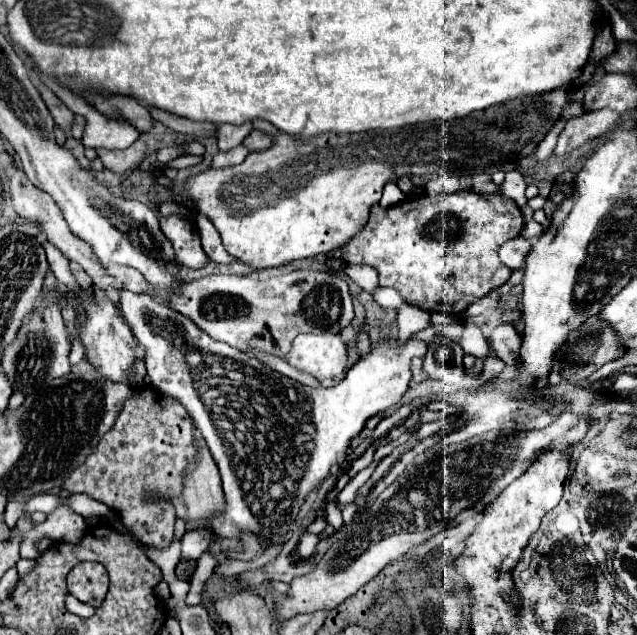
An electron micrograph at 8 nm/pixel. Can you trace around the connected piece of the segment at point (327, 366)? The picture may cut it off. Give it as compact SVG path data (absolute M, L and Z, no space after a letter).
M297 335L287 363L315 379L341 379L347 367L347 347L339 335Z

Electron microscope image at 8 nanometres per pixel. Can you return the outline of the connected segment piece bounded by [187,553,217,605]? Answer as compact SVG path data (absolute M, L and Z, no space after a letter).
M203 553L203 555L197 559L197 569L195 569L193 577L191 577L191 591L189 591L189 595L187 595L189 605L199 605L199 603L201 603L201 597L199 597L199 595L201 595L201 591L203 591L203 585L205 585L205 581L207 581L207 577L213 573L215 565L217 565L217 561L215 561L209 553Z

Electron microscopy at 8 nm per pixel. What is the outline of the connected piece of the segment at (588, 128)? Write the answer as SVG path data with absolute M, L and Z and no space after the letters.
M609 109L585 113L579 117L569 117L563 131L559 133L557 145L553 149L553 157L563 157L573 149L585 145L587 141L605 135L617 121L619 121L619 115Z

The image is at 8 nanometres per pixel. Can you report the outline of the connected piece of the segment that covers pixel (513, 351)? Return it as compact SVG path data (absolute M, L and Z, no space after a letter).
M499 325L497 331L493 331L493 335L489 337L489 345L491 345L491 351L503 363L509 363L513 371L515 359L517 359L517 347L521 345L519 331L513 325Z

